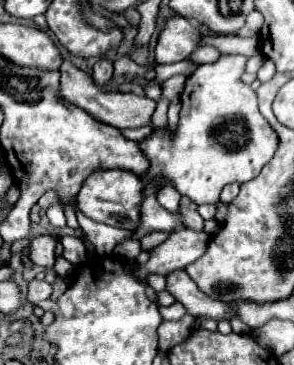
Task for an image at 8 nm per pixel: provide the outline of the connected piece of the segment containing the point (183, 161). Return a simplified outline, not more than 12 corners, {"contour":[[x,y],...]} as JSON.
{"contour":[[247,56],[199,66],[179,128],[141,142],[195,204],[249,182],[277,134],[245,84]]}

